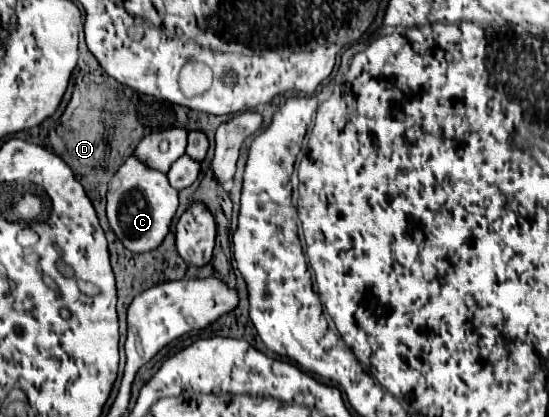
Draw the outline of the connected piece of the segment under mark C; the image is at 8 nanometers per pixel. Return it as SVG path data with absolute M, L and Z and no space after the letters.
M127 158L115 172L107 190L107 220L121 244L133 252L143 254L155 250L167 236L171 220L177 212L177 190L171 188L167 176L145 168L137 158Z

